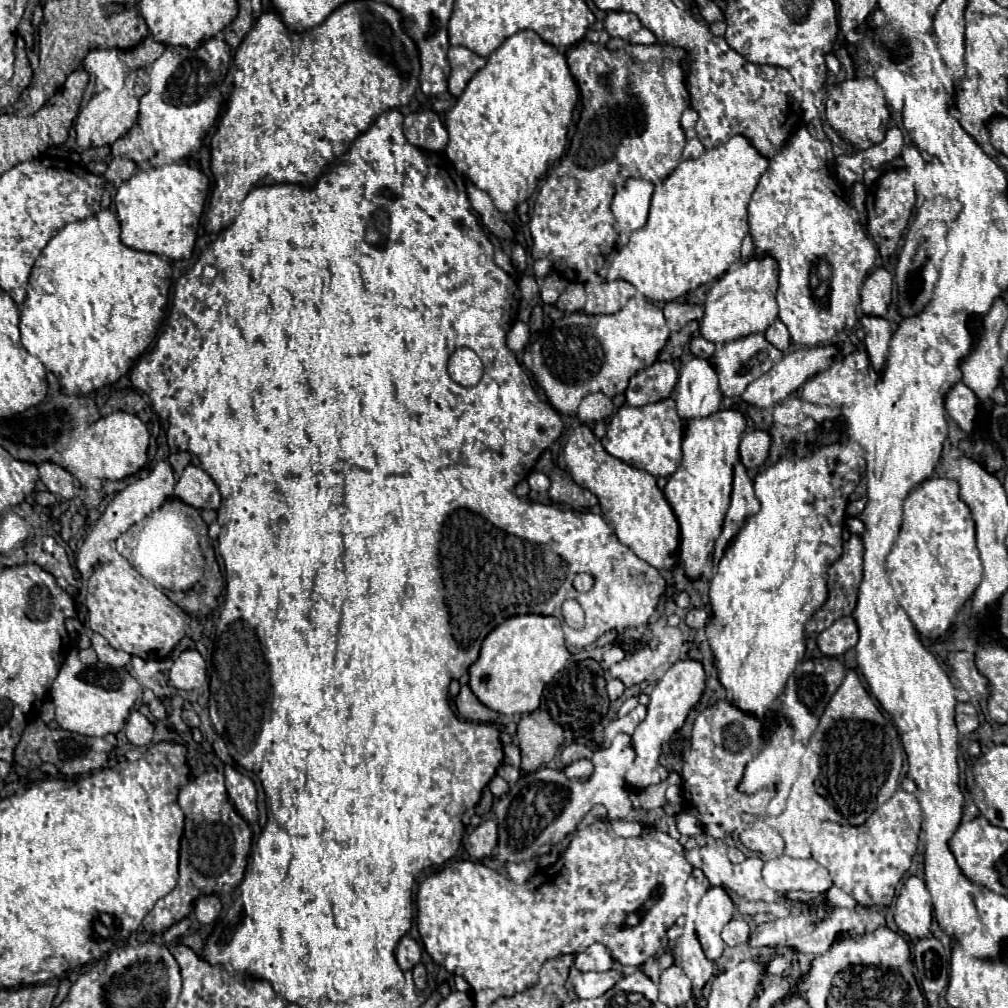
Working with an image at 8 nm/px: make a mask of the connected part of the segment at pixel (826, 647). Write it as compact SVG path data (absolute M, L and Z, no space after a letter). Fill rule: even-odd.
M841 618L819 634L817 646L825 656L841 656L857 644L857 628L853 618Z

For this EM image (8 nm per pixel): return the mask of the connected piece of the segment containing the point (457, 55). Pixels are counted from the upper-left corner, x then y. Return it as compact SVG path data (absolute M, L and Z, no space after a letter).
M459 46L449 48L447 62L451 68L451 74L447 80L447 90L451 96L461 96L467 82L485 66L485 58L475 56L473 52L459 48Z

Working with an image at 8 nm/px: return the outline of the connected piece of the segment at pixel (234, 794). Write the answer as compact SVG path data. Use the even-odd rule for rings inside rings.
M228 764L224 767L225 785L229 800L248 823L258 820L257 789L253 781Z

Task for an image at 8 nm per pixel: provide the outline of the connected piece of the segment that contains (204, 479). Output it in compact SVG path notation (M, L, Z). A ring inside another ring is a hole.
M193 464L185 466L183 474L179 476L179 482L175 484L175 496L199 510L217 510L221 504L213 480Z

